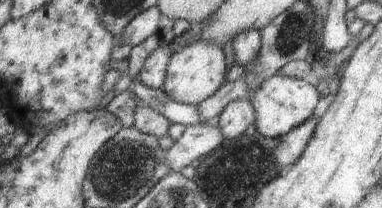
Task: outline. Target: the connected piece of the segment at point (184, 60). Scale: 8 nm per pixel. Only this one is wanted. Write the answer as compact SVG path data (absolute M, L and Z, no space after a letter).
M193 42L172 53L161 89L175 102L197 106L226 83L225 52L215 42Z

